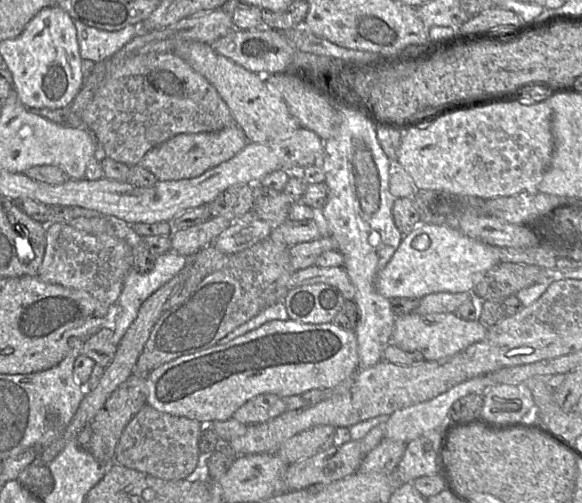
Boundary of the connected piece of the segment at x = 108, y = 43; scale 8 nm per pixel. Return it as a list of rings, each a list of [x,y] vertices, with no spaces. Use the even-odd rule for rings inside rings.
[[[78,20],[73,23],[80,57],[95,63],[111,57],[138,34],[138,25],[128,25],[119,31],[110,32],[87,26]]]

